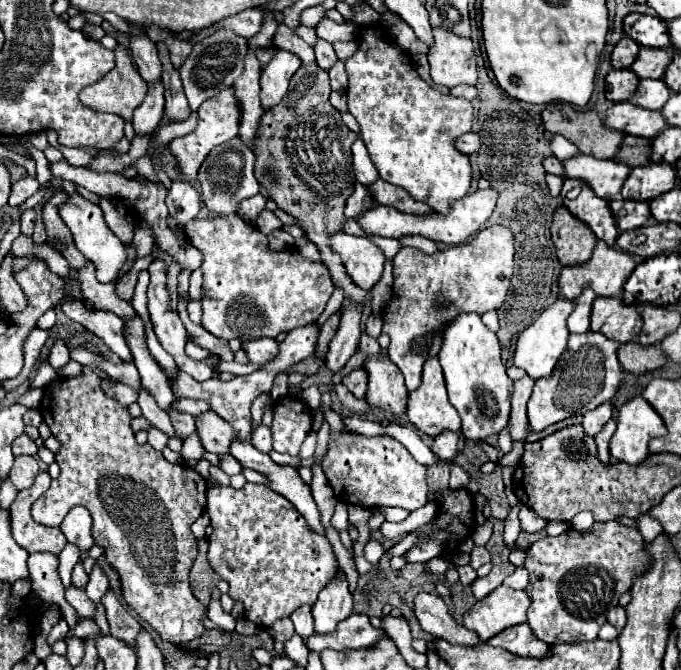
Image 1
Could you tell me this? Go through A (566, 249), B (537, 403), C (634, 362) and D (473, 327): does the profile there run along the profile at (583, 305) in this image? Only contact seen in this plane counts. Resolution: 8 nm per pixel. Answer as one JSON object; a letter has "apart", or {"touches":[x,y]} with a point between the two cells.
{"A":"apart","B":{"touches":[579,333]},"C":"apart","D":"apart"}

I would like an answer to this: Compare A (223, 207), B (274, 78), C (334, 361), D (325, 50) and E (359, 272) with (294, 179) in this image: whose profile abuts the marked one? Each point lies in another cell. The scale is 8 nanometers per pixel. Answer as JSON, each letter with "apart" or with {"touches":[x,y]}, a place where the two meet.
{"A":{"touches":[254,165]},"B":{"touches":[287,89]},"C":{"touches":[354,302]},"D":{"touches":[320,67]},"E":{"touches":[343,262]}}

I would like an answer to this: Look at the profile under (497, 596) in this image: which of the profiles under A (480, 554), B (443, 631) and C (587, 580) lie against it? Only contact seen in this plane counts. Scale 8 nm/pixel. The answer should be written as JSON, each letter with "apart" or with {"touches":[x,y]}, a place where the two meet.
{"A":"apart","B":{"touches":[473,631]},"C":{"touches":[529,604]}}

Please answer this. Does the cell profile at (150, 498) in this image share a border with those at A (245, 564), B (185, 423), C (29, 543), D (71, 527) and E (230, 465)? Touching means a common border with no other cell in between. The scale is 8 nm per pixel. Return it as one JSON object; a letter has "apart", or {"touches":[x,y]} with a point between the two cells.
{"A":{"touches":[206,499]},"B":"apart","C":{"touches":[34,503]},"D":{"touches":[89,515]},"E":"apart"}

